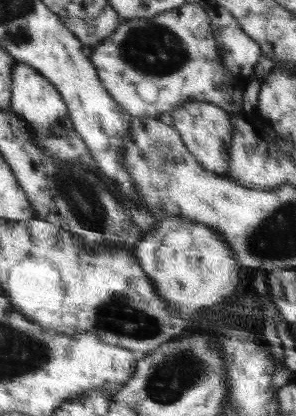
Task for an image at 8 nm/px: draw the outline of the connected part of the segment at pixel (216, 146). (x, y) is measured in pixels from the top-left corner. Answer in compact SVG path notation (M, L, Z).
M189 102L178 105L171 112L173 117L173 127L177 129L185 144L197 163L203 165L205 170L227 175L228 147L231 145L231 122L230 114L222 107L208 102Z

